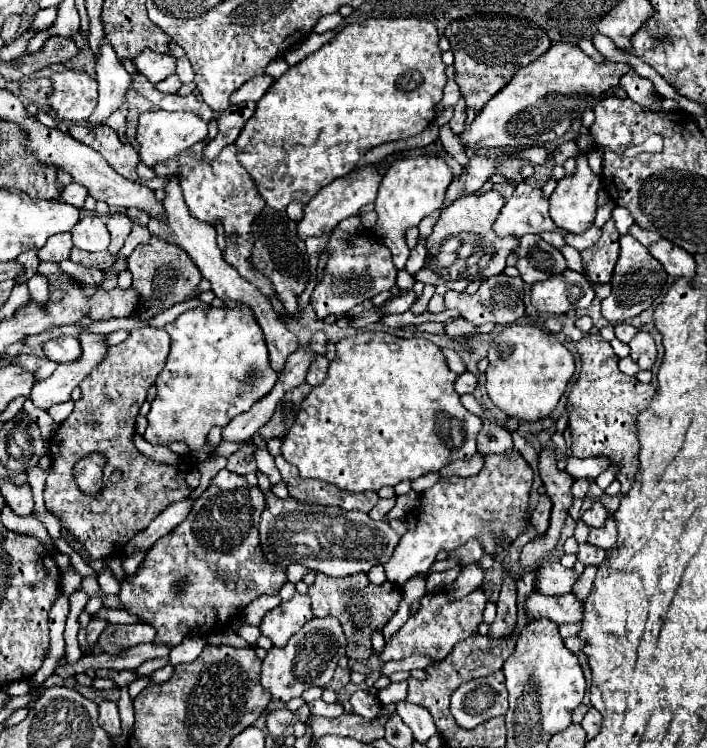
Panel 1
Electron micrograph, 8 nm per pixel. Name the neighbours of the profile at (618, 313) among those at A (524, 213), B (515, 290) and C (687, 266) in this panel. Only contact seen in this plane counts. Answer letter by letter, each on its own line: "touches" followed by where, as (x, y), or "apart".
A: apart
B: apart
C: touches (657, 260)

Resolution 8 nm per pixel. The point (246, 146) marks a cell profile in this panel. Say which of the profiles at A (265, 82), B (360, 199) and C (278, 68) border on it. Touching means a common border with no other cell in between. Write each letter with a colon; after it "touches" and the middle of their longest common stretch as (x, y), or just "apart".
A: touches (266, 91)
B: touches (328, 184)
C: touches (281, 74)

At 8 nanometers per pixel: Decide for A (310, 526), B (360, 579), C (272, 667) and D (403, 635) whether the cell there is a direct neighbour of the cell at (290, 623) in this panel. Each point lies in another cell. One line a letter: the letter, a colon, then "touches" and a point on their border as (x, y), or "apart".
A: apart
B: touches (311, 604)
C: touches (294, 633)
D: apart

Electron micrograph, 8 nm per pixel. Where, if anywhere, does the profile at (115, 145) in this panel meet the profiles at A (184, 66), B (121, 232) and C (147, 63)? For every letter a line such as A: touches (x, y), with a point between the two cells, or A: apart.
A: apart
B: apart
C: apart

